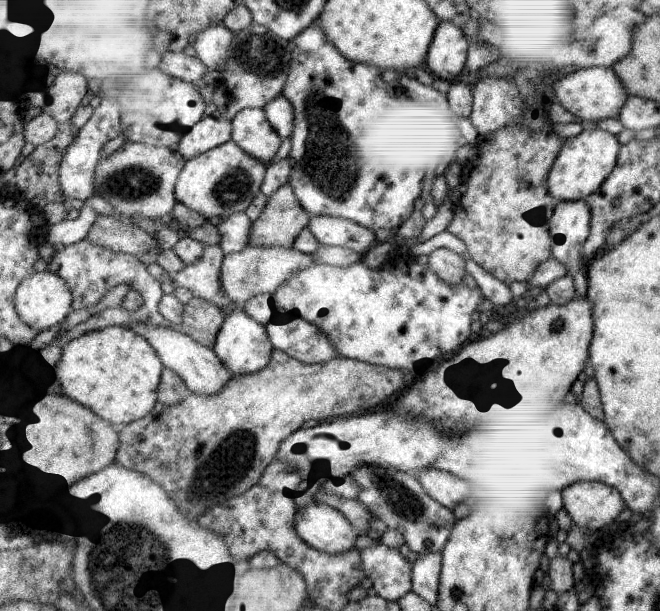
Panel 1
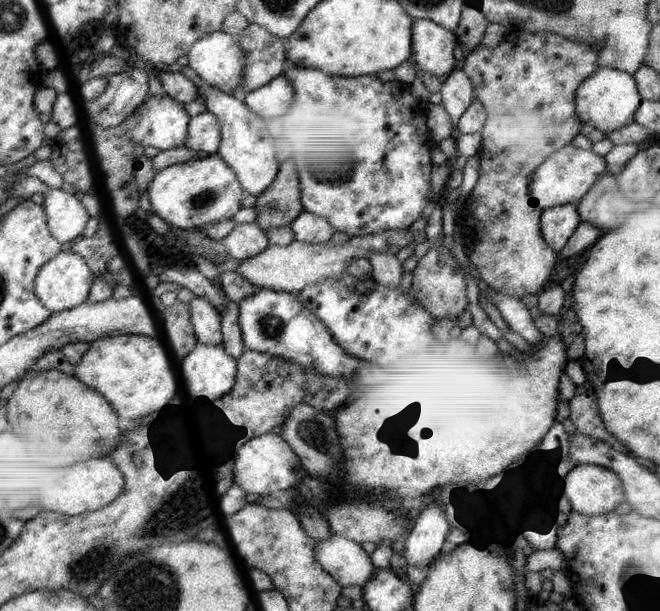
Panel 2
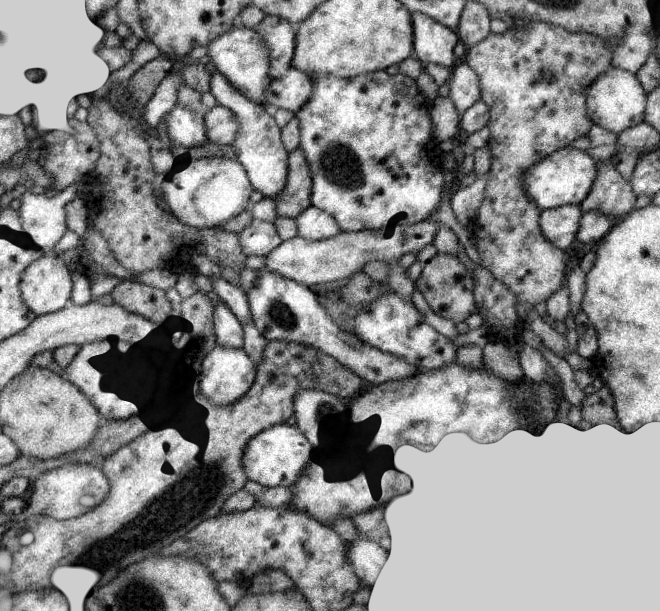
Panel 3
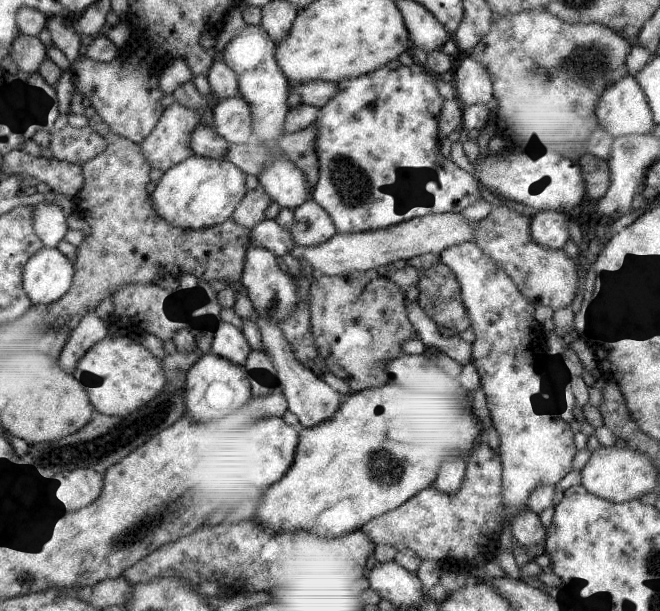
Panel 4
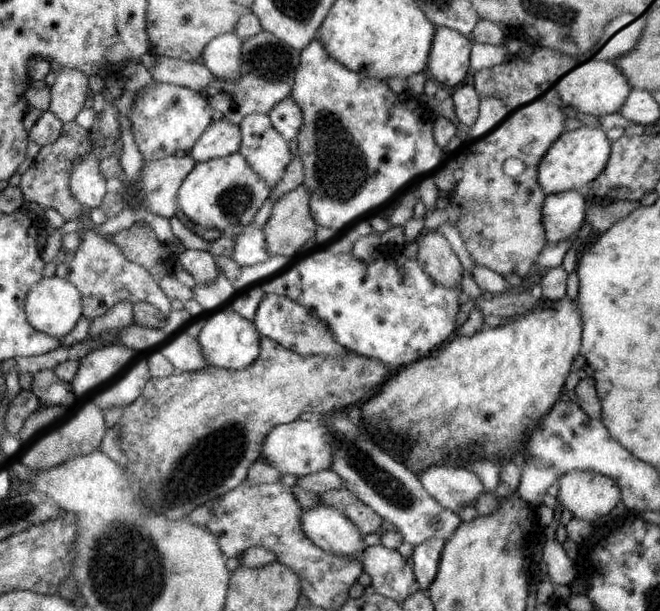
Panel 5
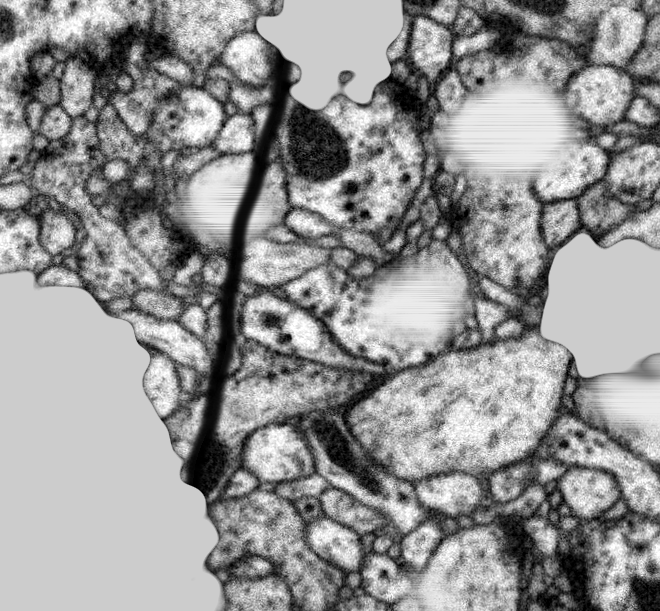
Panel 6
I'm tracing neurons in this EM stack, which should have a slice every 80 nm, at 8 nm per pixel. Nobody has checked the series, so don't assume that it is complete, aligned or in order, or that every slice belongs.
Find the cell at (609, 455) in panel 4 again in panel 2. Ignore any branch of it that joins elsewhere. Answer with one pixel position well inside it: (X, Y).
(591, 491)

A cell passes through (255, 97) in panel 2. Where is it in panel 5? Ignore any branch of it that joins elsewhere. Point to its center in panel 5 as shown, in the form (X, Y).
(286, 117)

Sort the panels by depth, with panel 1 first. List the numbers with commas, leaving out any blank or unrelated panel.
1, 5, 6, 2, 3, 4

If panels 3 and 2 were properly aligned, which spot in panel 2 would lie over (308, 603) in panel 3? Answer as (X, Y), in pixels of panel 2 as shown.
(290, 609)

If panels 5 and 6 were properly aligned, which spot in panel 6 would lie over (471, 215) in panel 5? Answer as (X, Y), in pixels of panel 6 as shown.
(472, 225)

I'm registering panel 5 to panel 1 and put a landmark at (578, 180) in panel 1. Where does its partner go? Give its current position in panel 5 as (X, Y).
(572, 171)

